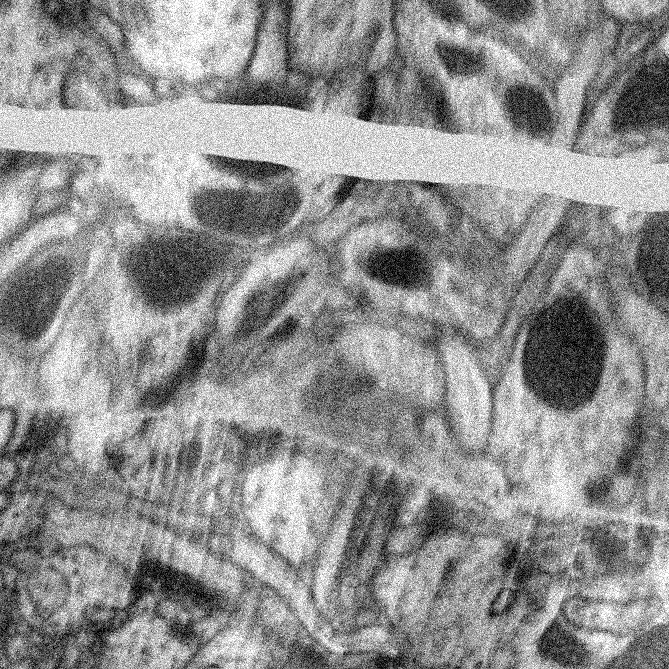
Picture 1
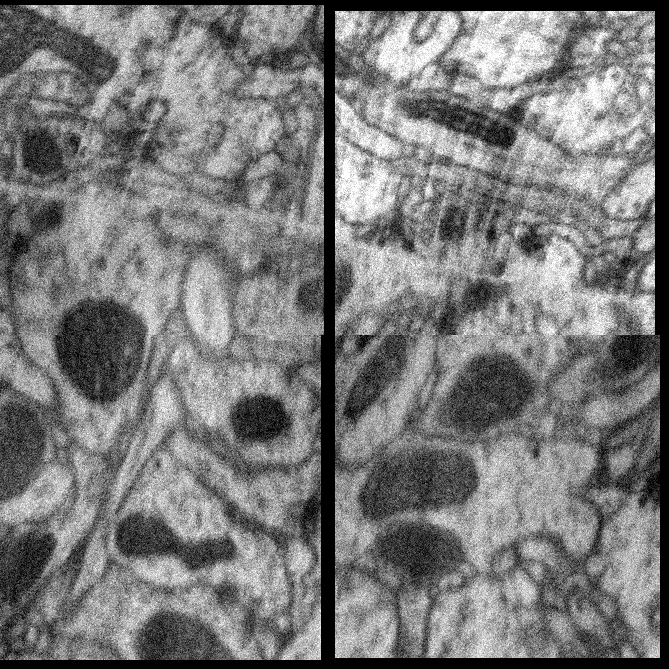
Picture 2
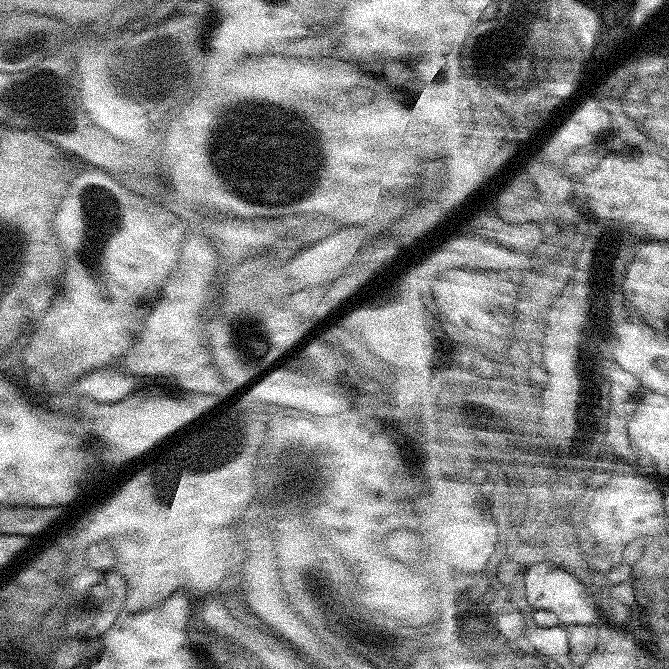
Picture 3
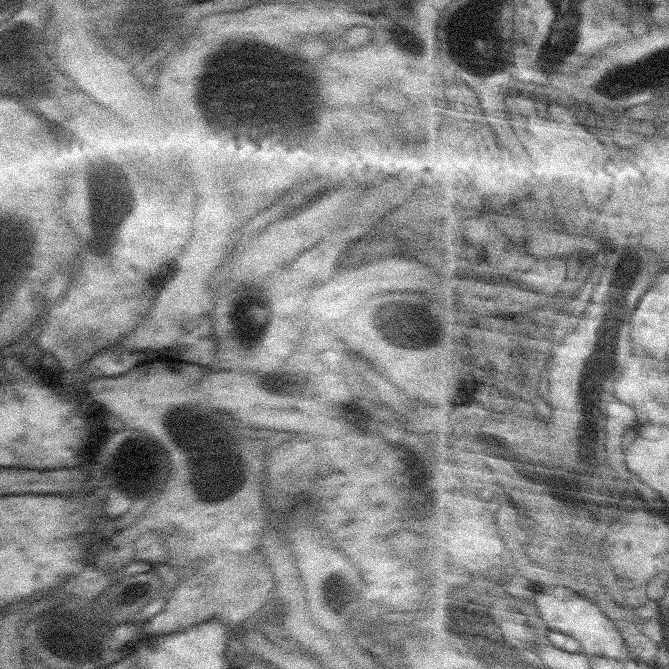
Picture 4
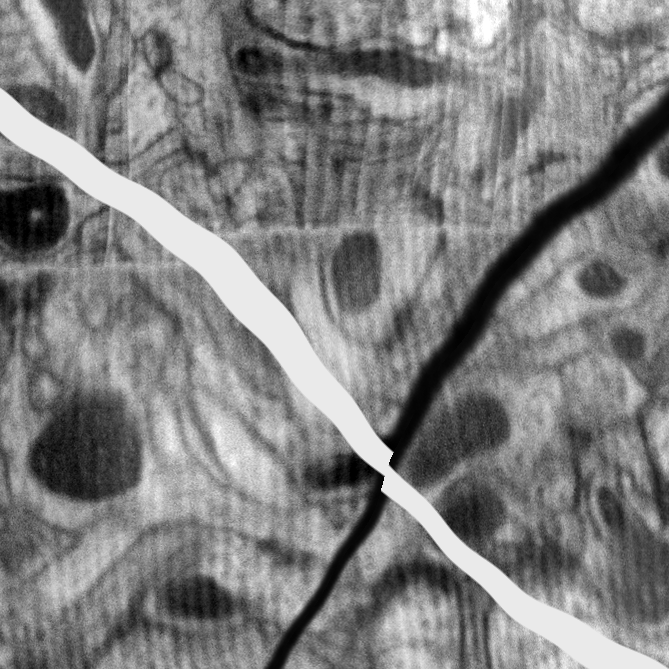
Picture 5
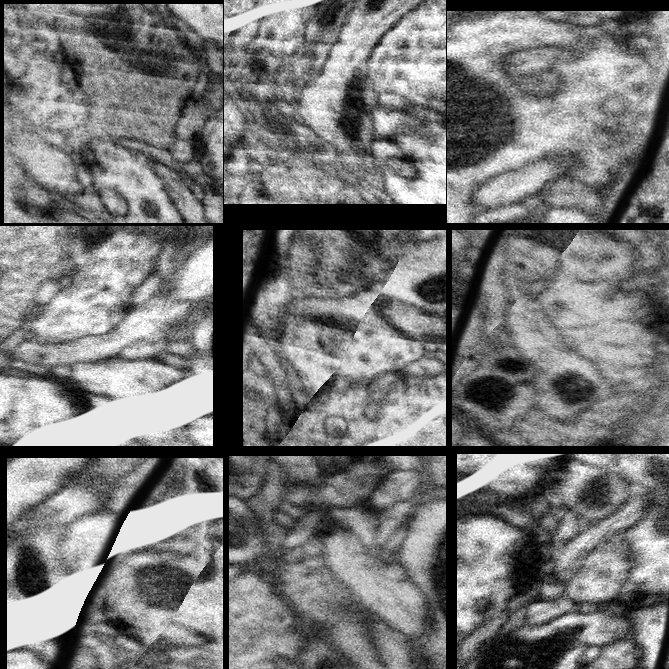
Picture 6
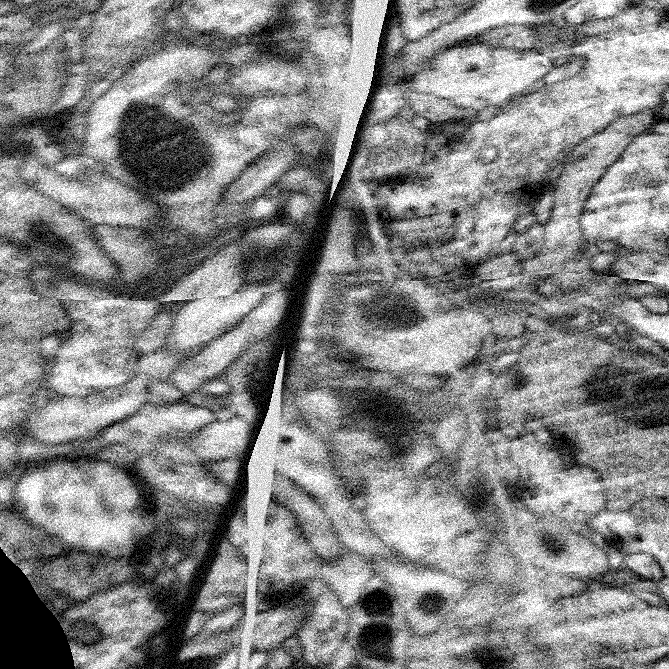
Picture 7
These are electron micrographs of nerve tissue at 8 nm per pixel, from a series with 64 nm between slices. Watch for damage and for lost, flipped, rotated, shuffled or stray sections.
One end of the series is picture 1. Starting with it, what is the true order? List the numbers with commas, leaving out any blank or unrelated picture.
1, 2, 3, 4, 5, 6, 7

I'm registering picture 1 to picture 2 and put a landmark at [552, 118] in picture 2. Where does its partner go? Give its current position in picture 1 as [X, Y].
[107, 584]

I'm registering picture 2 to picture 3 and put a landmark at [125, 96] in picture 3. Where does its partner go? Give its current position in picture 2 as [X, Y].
[26, 479]

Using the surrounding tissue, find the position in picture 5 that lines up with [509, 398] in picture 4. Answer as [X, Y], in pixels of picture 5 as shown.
[433, 159]

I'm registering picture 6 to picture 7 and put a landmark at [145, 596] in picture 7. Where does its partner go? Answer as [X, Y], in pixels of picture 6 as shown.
[504, 536]

